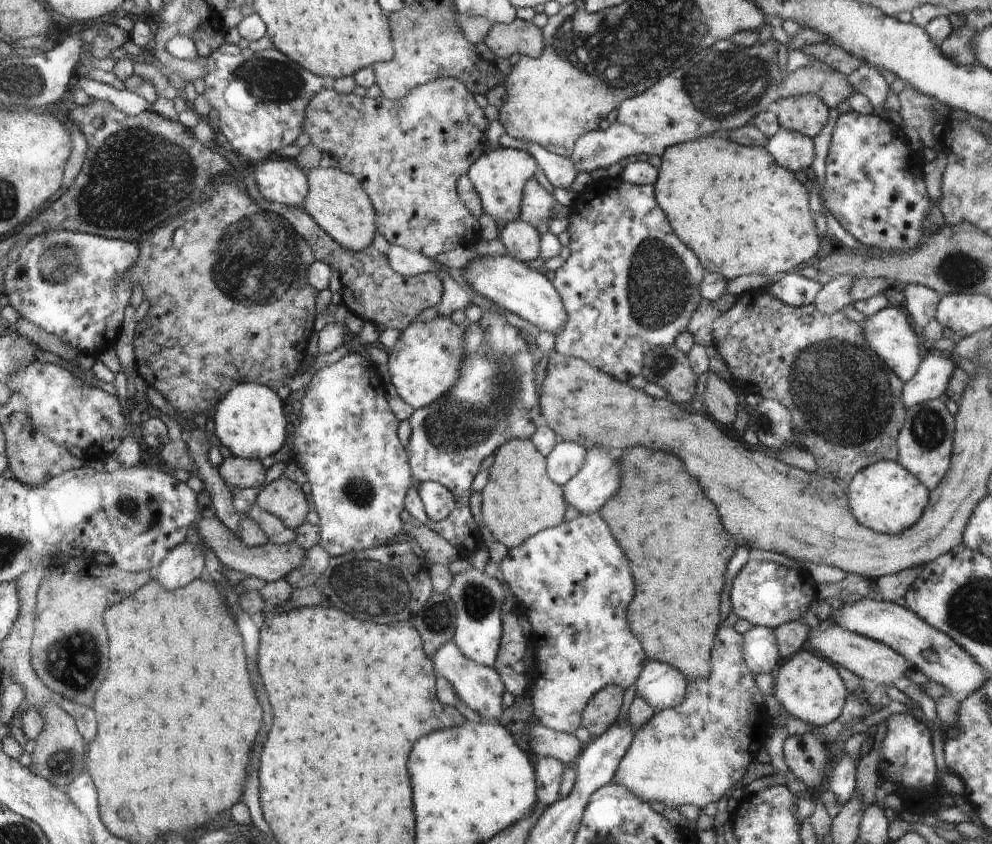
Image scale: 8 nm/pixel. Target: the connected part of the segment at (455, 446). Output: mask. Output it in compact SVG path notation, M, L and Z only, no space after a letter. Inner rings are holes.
M497 308L484 311L479 322L469 323L465 336L465 360L461 366L461 378L453 389L444 397L438 399L433 405L415 409L410 416L412 434L405 444L409 447L409 466L412 468L413 487L409 490L405 501L406 510L410 516L440 534L447 542L454 546L462 558L468 558L479 550L484 541L476 536L476 524L470 516L468 498L470 498L470 484L475 481L474 476L486 456L496 454L506 442L518 439L531 439L542 423L539 409L540 391L536 386L534 366L536 360L528 350L528 342L516 326L508 324L506 318L498 312ZM435 481L446 486L454 494L455 510L450 512L442 521L430 521L426 515L422 500L419 498L418 488L422 482Z

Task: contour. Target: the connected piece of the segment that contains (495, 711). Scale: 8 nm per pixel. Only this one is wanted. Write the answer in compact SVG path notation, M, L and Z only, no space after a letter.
M453 641L446 642L429 658L433 660L433 666L437 668L439 675L454 686L461 703L466 704L474 712L478 712L487 723L498 721L498 716L504 710L502 698L506 690L504 680L498 675L496 668L483 666L474 660L469 660L457 643Z

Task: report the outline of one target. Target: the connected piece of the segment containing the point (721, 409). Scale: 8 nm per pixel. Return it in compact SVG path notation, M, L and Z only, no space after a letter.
M708 372L706 390L699 397L700 404L705 404L710 416L716 424L733 424L737 416L738 399L737 390L728 382L724 382L718 374Z

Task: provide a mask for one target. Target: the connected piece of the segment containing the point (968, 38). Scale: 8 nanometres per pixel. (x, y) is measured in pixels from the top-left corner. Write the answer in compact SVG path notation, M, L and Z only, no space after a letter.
M960 26L954 29L938 46L939 52L942 52L949 60L952 60L955 65L973 66L976 63L972 48L974 32L974 28L967 26Z

